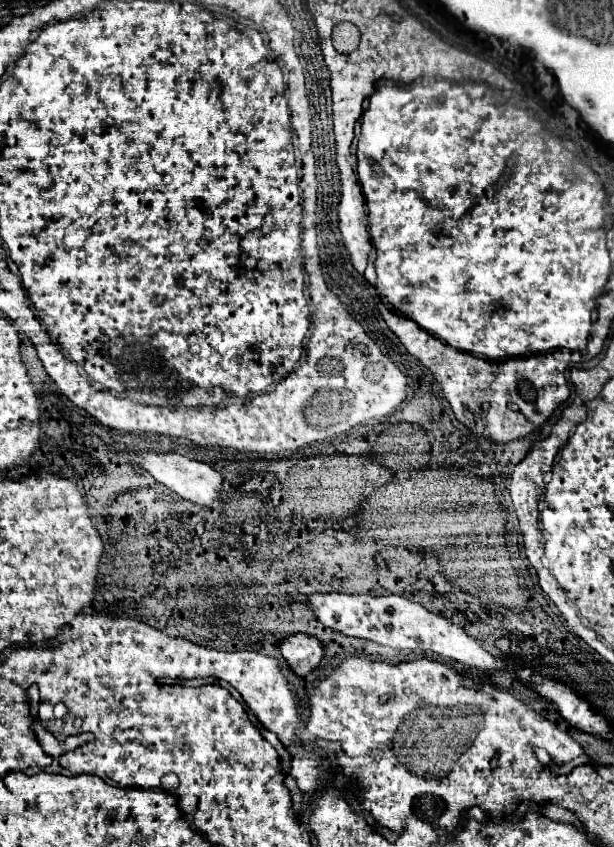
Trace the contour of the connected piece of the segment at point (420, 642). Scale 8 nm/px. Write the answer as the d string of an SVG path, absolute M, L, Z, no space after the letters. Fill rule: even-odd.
M312 594L306 598L310 610L316 620L320 620L326 628L336 630L344 636L372 640L382 646L400 648L400 650L430 650L444 658L452 658L466 666L476 666L480 670L504 670L506 664L500 658L494 658L486 650L482 650L462 628L452 624L450 620L436 616L414 604L402 596L350 596L350 594Z

